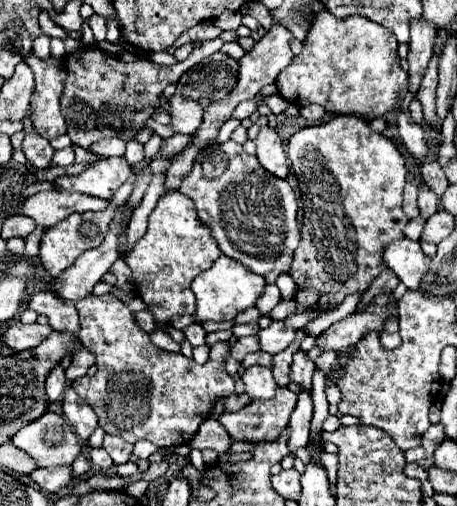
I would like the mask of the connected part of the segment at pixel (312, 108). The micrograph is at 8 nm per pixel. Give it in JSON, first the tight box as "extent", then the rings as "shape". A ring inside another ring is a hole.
{"extent":[299,105,325,123],"shape":[[[305,105],[305,107],[299,109],[299,115],[305,117],[305,119],[311,119],[315,123],[319,123],[323,119],[323,115],[325,115],[325,109],[319,107],[319,105]]]}

